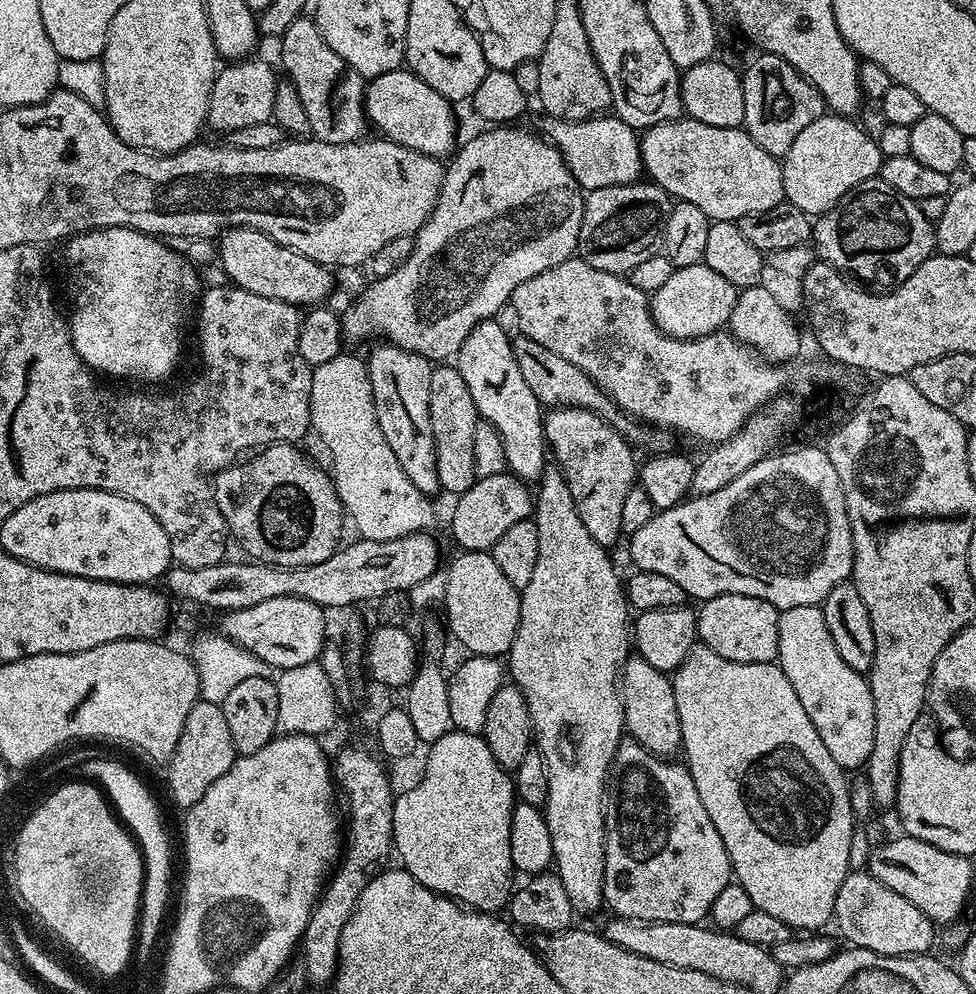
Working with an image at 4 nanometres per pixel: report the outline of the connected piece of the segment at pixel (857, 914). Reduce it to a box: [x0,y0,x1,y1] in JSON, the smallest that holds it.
[832,870,938,956]

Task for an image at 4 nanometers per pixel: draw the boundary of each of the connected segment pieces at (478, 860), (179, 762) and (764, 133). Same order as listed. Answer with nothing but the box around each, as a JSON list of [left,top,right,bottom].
[[392,738,517,914],[166,699,236,810],[742,52,826,158]]

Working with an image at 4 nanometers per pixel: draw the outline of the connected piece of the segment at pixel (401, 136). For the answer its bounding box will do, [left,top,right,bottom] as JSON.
[364,67,457,158]

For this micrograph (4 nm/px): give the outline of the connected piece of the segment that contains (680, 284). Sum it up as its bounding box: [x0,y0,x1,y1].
[650,262,738,340]

